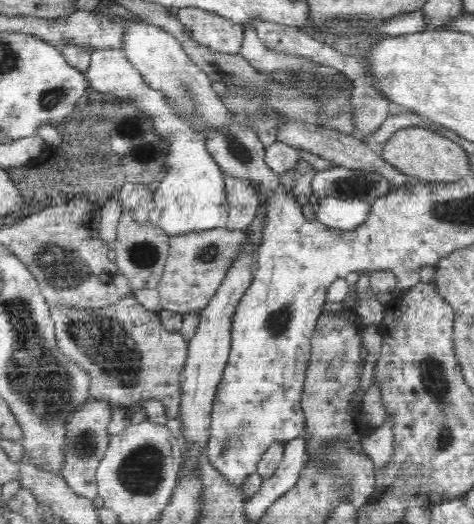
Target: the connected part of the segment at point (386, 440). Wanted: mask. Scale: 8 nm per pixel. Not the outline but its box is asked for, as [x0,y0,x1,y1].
[361,417,395,470]

